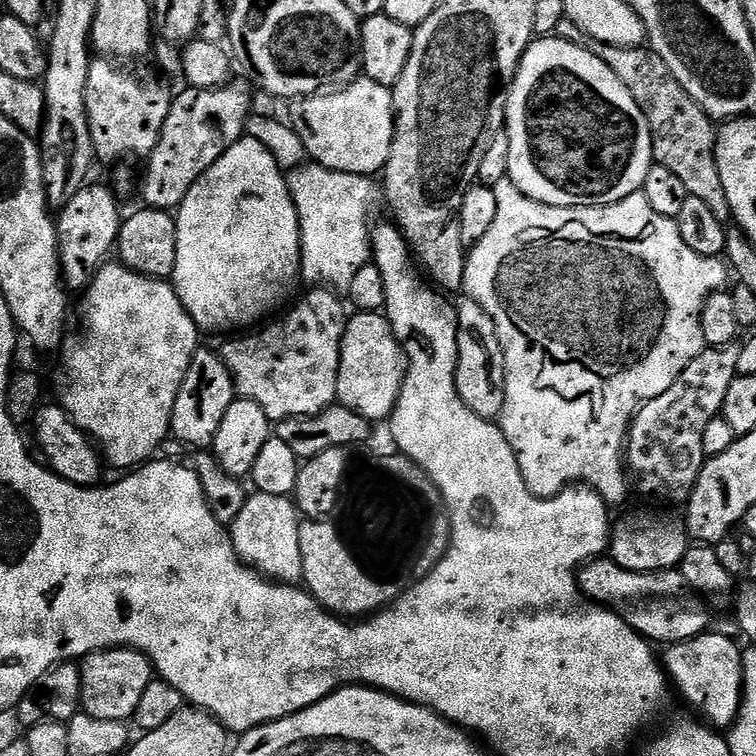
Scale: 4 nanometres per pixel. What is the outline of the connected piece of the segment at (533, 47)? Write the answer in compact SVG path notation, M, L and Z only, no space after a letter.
M536 38L526 50L526 54L520 59L519 66L516 67L516 77L512 83L512 88L508 91L508 109L504 111L504 123L509 136L509 156L507 179L512 180L530 198L534 198L543 204L550 206L562 206L563 208L577 208L578 206L606 206L626 198L630 194L641 191L646 182L646 174L650 174L654 163L652 158L652 139L650 138L650 126L646 122L646 114L634 102L630 90L622 86L618 74L602 62L590 50L582 50L582 46L574 46L570 42L559 38Z

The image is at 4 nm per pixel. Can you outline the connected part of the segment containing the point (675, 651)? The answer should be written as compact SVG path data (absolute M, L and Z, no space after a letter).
M705 634L692 640L684 640L681 644L673 644L662 656L662 663L670 677L671 683L684 695L684 700L694 707L700 708L705 721L713 729L724 730L736 723L740 715L740 697L744 695L744 658L741 645L736 645L728 636L712 636Z

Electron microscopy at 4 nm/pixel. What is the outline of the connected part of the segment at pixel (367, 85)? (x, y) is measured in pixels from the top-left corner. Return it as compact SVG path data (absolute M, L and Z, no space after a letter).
M357 78L350 84L325 91L323 94L305 96L295 105L290 124L304 144L305 153L315 163L335 172L349 172L369 178L383 173L390 158L390 146L396 133L396 113L392 107L392 88L382 86L367 78Z

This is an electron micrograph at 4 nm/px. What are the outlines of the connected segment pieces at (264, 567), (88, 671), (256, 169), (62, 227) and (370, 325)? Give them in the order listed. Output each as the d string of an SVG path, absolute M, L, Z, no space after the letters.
M260 492L249 495L246 505L230 525L236 556L266 578L279 583L299 583L304 574L298 535L301 523L299 509L291 497Z
M104 648L79 661L82 674L81 709L87 716L107 720L131 721L138 710L138 701L146 686L154 679L151 660L135 648Z
M245 135L237 144L230 146L214 162L214 166L207 168L194 182L194 186L186 194L186 198L181 202L178 211L175 213L176 218L176 265L170 277L170 283L176 289L178 298L182 302L184 309L190 314L190 318L200 329L201 333L208 332L232 332L237 330L248 330L253 327L252 316L260 316L263 312L268 312L284 295L287 294L288 288L296 284L296 279L301 279L300 270L300 223L296 207L292 201L292 195L288 189L286 172L279 168L278 162L275 161L274 155L254 138Z
M95 182L85 184L78 190L78 194L74 194L74 198L70 198L67 206L59 209L55 217L62 283L65 289L73 293L76 291L80 294L87 289L88 283L98 274L101 264L113 255L116 247L122 211L116 205L117 193L109 185L108 188Z
M356 312L347 317L340 347L336 391L336 399L343 407L362 414L370 422L387 421L400 397L405 367L404 347L398 342L387 315Z

